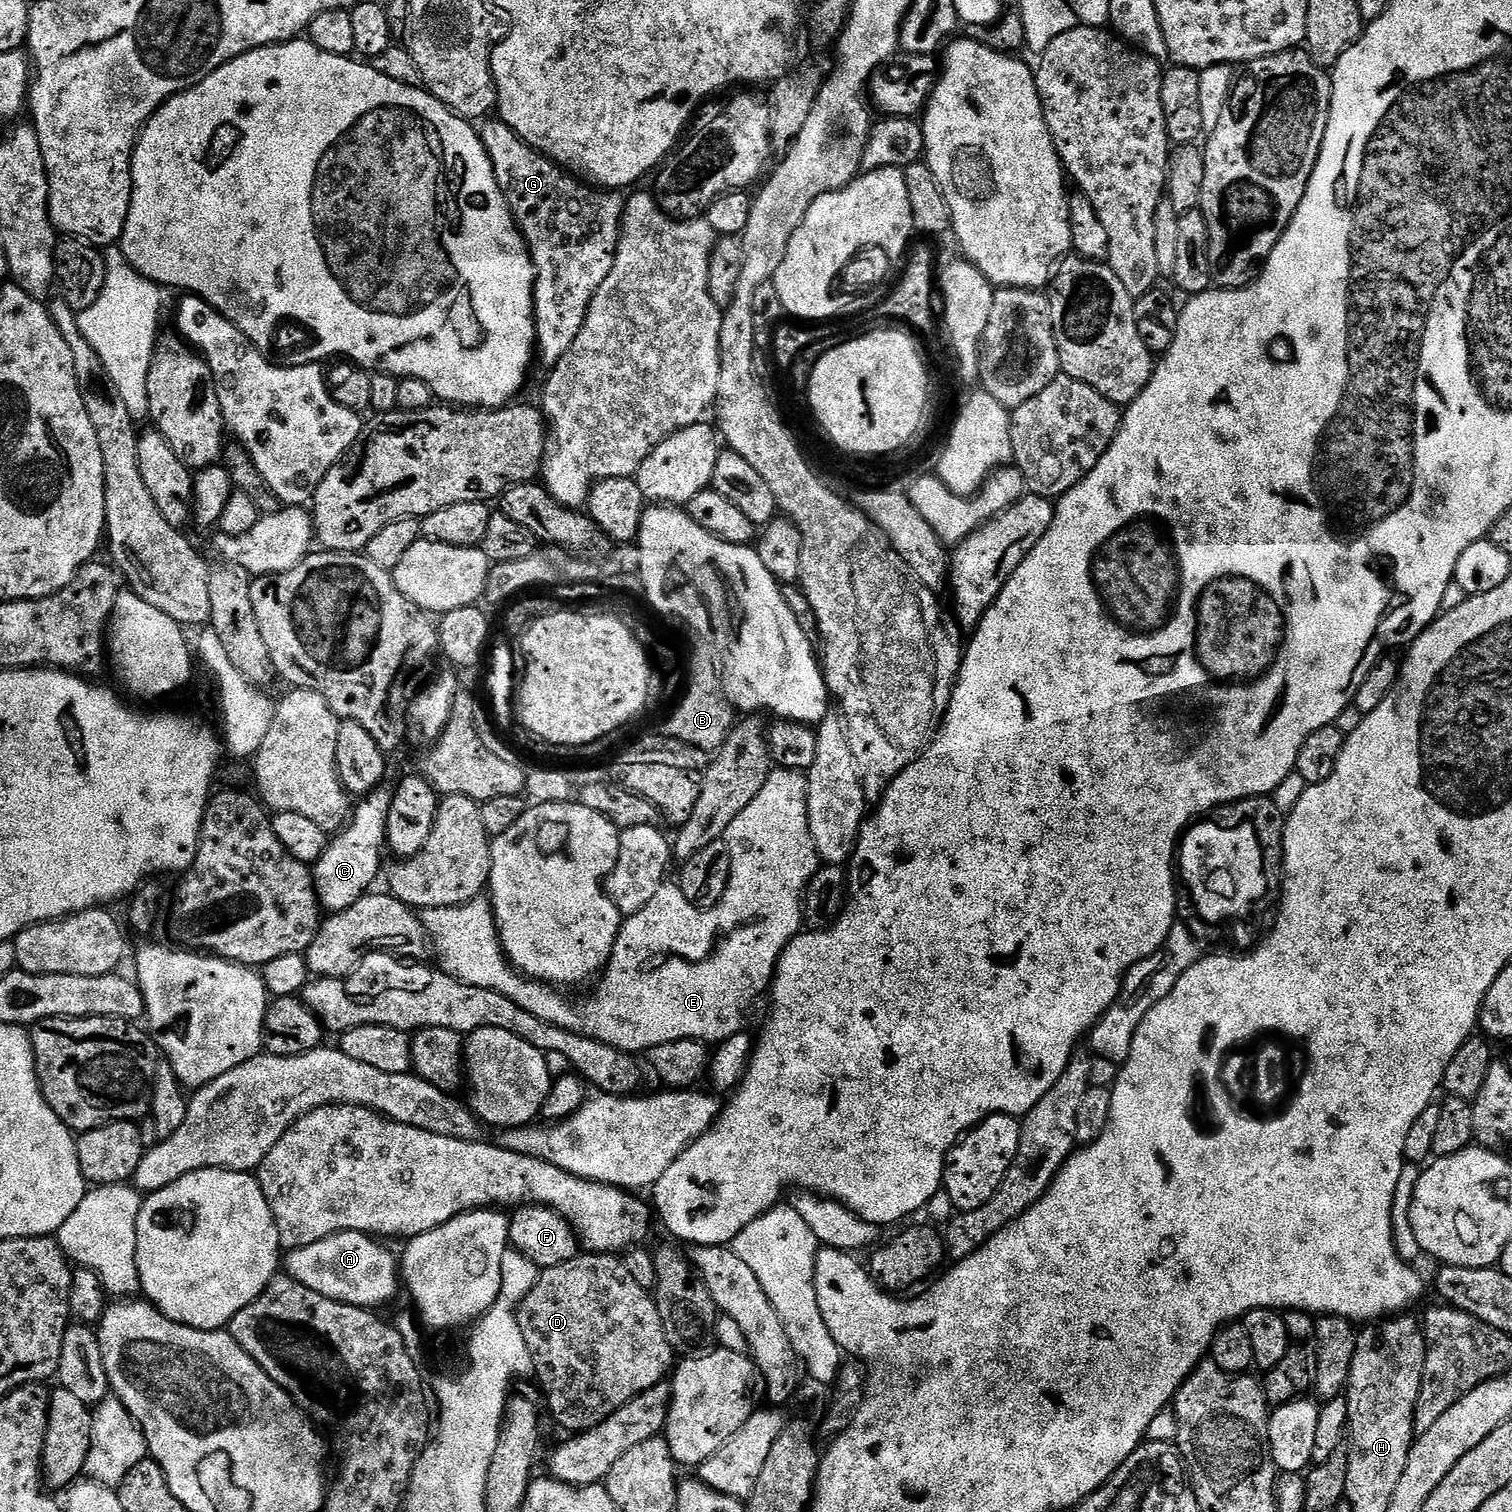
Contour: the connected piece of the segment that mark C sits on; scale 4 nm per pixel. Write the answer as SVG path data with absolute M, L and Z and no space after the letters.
M377 790L368 793L355 805L350 823L329 839L322 858L318 858L311 869L312 884L316 887L316 898L325 913L350 910L358 898L368 895L376 875L381 875L380 855L386 852L384 831L388 825L388 811L392 805L391 791Z

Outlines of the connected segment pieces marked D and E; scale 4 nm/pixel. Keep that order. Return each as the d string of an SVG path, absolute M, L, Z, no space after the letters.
M581 1254L570 1262L562 1262L562 1266L543 1269L539 1278L534 1282L534 1288L519 1304L518 1319L522 1326L522 1336L526 1338L526 1344L532 1352L532 1368L534 1373L536 1372L537 1378L540 1379L541 1386L544 1387L548 1408L556 1415L557 1426L565 1428L565 1433L568 1434L579 1434L598 1426L606 1418L610 1418L610 1414L614 1414L614 1410L626 1406L626 1402L638 1398L643 1392L653 1388L655 1384L661 1383L674 1368L674 1359L672 1360L674 1345L667 1340L667 1330L659 1316L658 1306L653 1300L653 1293L638 1284L627 1270L623 1259L616 1254Z
M777 767L754 802L750 802L750 806L746 806L734 822L730 822L728 836L740 837L728 844L732 859L730 878L718 903L712 908L698 908L685 898L679 883L665 882L658 894L642 906L642 910L621 923L612 956L599 977L600 985L596 993L585 1000L567 1000L560 993L563 991L517 972L508 963L500 947L496 919L487 899L477 898L453 908L425 908L419 913L420 925L427 932L431 947L436 947L439 971L470 986L482 986L486 990L506 994L510 1002L518 1002L522 1010L530 1010L530 1014L534 1014L534 1018L542 1018L542 1022L550 1022L579 1036L594 1038L633 1054L644 1054L654 1046L679 1040L721 1042L745 1027L744 1015L748 1007L763 992L765 995L771 989L776 963L785 946L802 928L805 889L818 868L816 847L812 845L808 825L807 775L793 768Z

